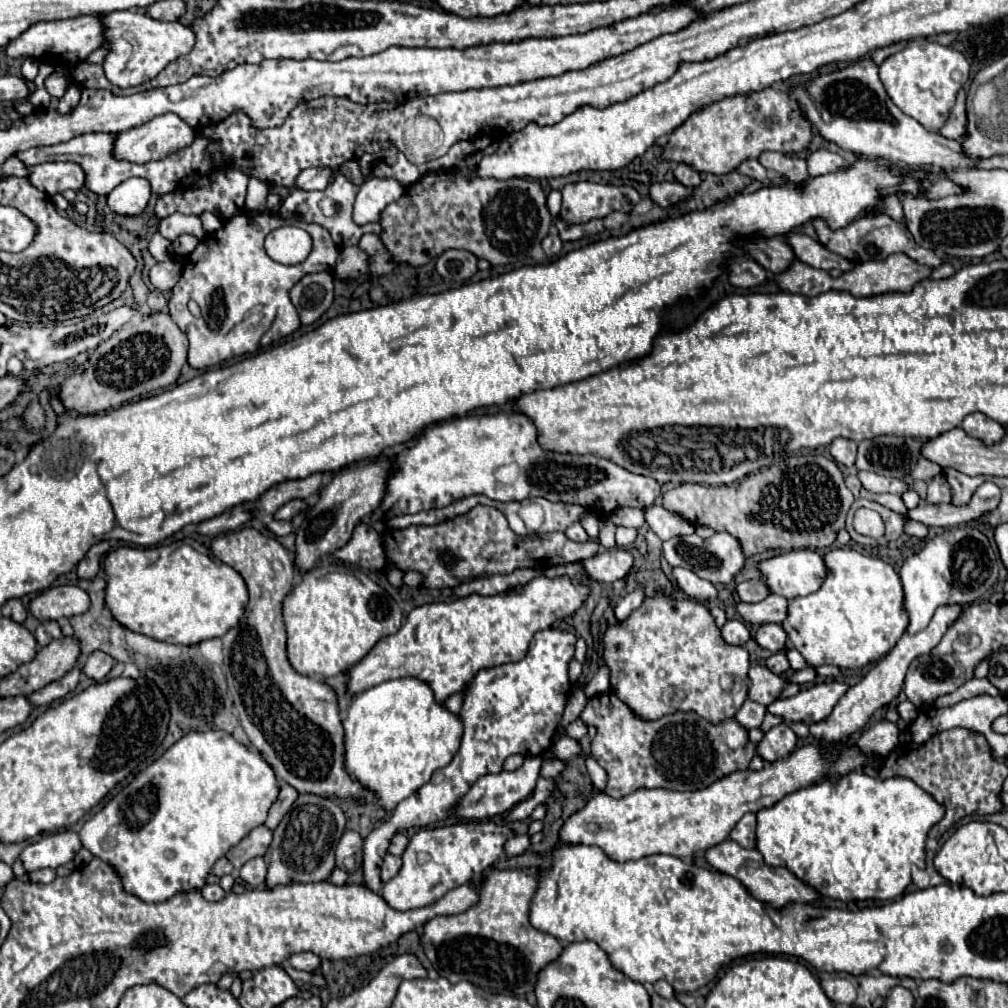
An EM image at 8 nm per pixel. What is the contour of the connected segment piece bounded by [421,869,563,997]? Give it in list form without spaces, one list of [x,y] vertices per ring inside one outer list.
[[[491,869],[481,881],[479,901],[459,915],[435,917],[423,925],[421,945],[433,969],[451,983],[469,981],[485,991],[525,997],[543,965],[557,959],[563,945],[529,923],[529,901],[537,877],[523,869]]]

